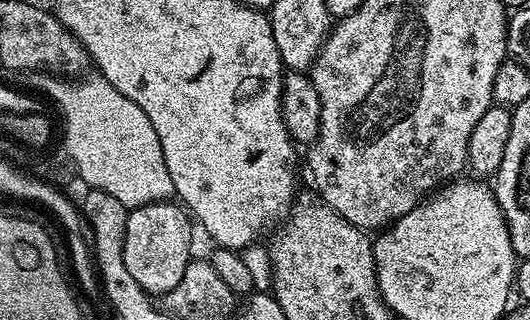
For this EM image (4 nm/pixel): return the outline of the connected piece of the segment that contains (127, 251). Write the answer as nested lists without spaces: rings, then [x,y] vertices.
[[[171,200],[150,202],[128,213],[123,241],[125,268],[129,268],[129,276],[133,276],[147,294],[162,296],[184,285],[187,265],[193,261],[191,226],[193,222],[188,211]]]

